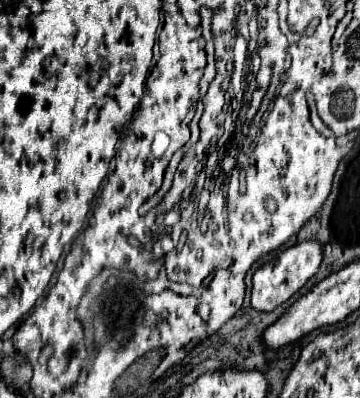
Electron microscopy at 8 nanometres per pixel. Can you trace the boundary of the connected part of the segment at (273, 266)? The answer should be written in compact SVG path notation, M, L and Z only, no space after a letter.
M301 241L289 249L285 249L275 261L265 263L261 269L255 271L253 275L253 295L251 295L251 305L257 311L273 311L277 305L285 303L293 293L297 293L311 275L317 273L321 265L321 243L319 241Z

